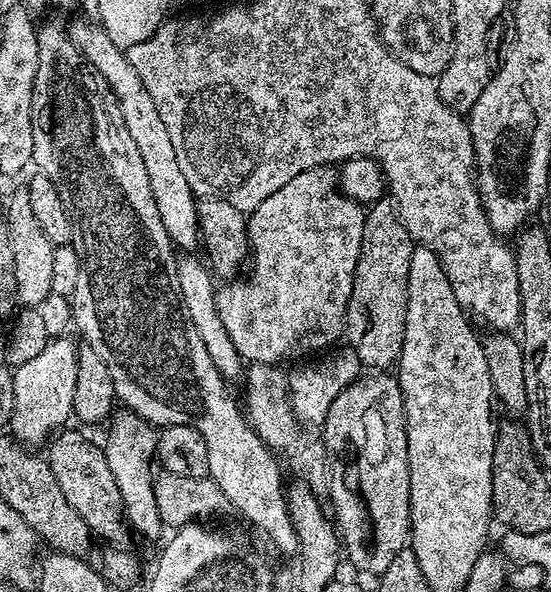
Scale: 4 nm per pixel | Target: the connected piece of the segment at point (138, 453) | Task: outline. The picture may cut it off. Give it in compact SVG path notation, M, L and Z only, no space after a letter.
M116 412L106 426L108 429L105 452L109 471L113 471L113 479L117 479L117 491L121 491L123 516L128 526L134 532L136 529L143 537L155 537L165 529L161 515L157 511L155 477L153 472L151 473L151 460L156 460L157 457L159 433L156 426L150 425L148 421L141 419L136 413L122 412Z

